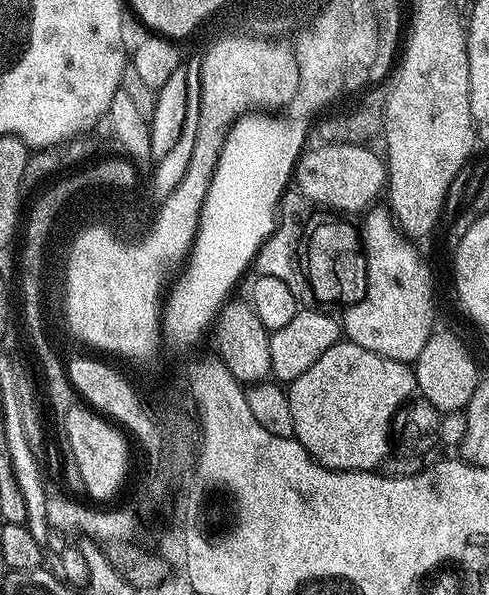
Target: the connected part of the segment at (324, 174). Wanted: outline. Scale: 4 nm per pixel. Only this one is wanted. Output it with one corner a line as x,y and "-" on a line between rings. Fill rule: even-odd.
325,145
324,150
320,150
317,146
310,146
297,159
296,190
310,204
333,213
364,212
374,202
372,199
387,187
387,163
378,152
377,155
372,146
365,151
352,147
327,148

